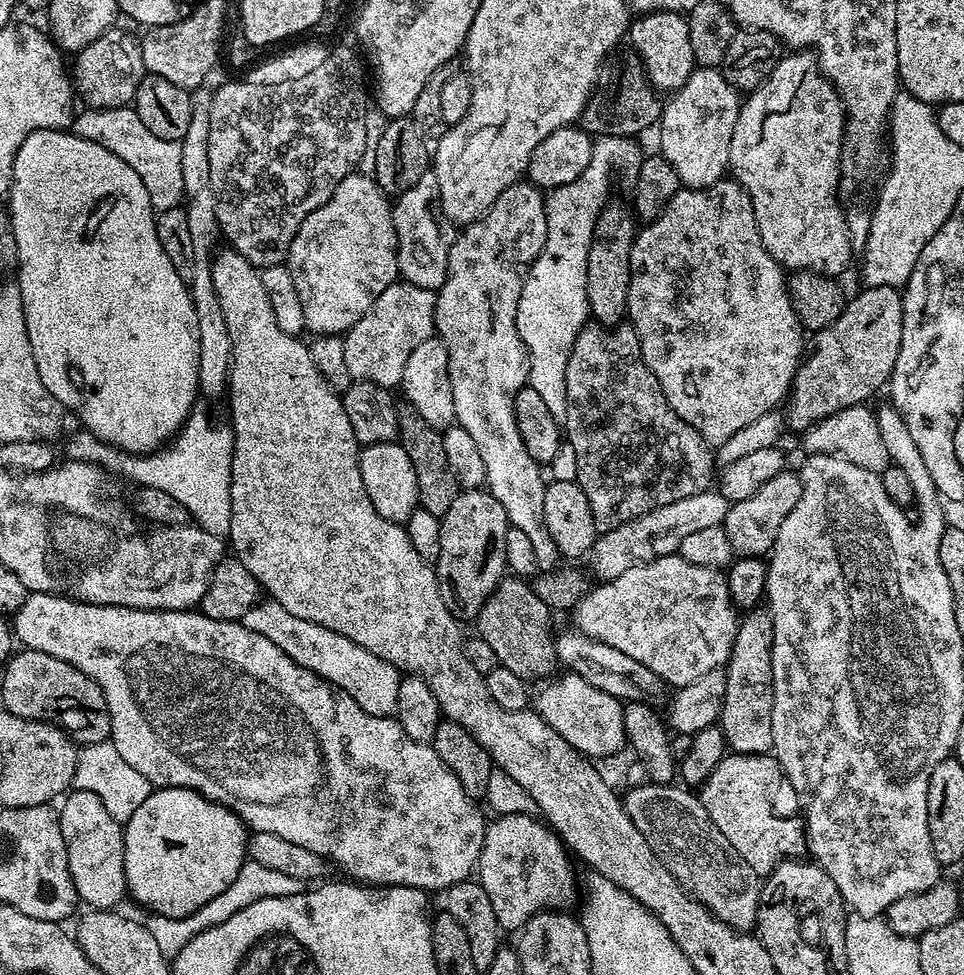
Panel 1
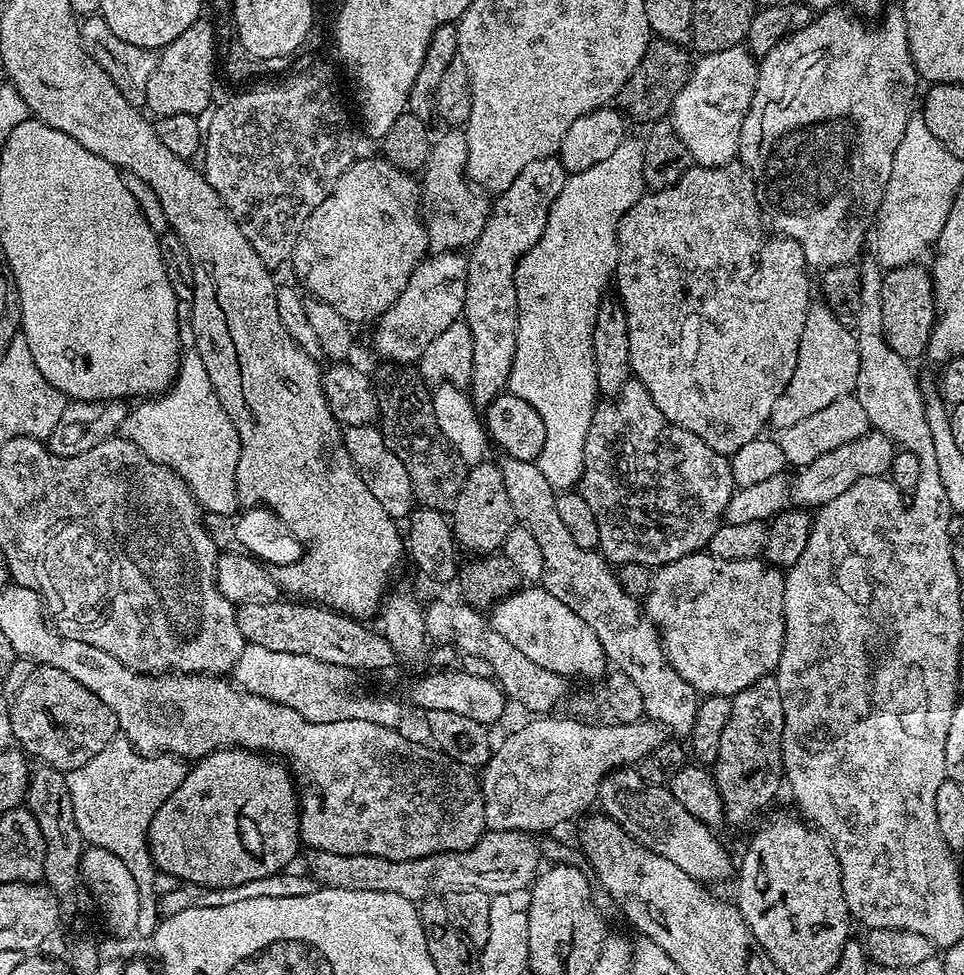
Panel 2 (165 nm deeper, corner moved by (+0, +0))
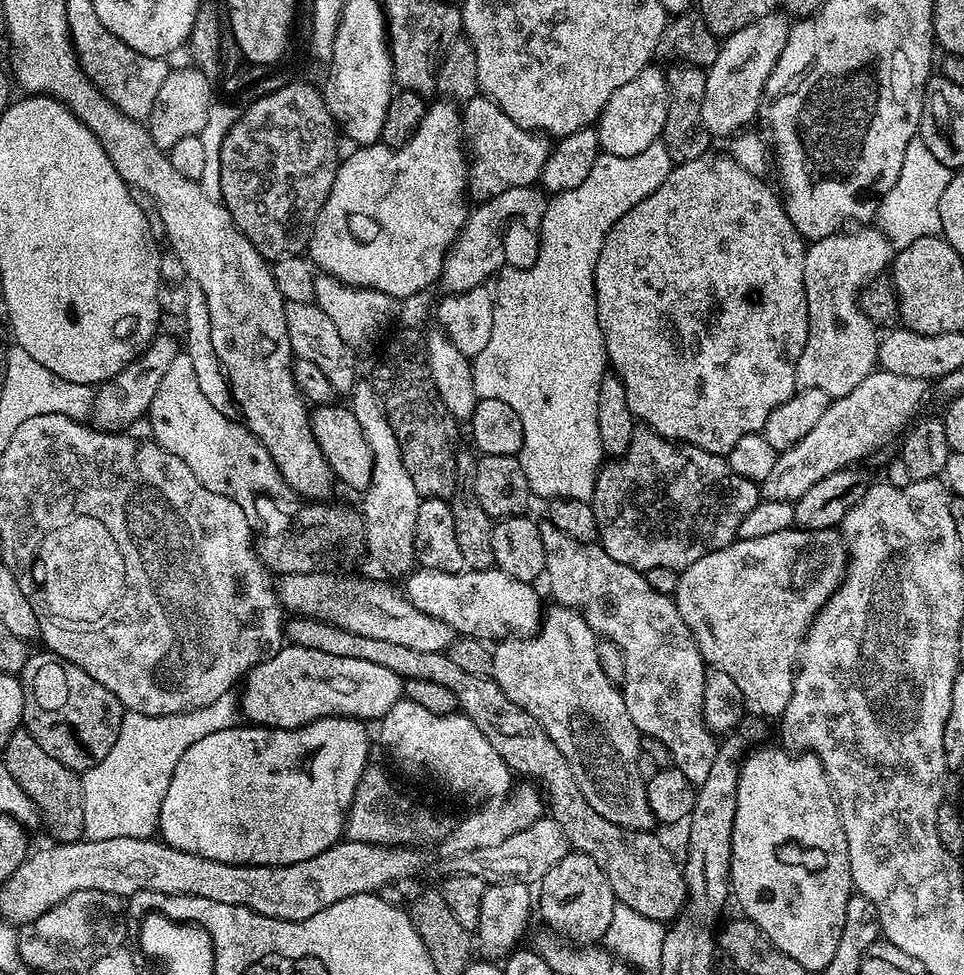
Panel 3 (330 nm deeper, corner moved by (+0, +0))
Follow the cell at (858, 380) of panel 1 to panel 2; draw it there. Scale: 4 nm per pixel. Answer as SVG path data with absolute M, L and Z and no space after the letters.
M913 262L903 264L901 268L894 268L883 273L884 281L878 288L882 298L882 326L885 340L895 354L904 360L916 362L928 350L928 339L936 321L936 303L932 289L932 274L923 263Z

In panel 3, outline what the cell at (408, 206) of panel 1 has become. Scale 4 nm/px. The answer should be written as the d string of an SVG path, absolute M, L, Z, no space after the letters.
M483 94L463 101L462 123L470 149L468 191L473 197L480 196L476 198L485 201L502 194L502 190L531 188L539 181L542 166L546 166L554 145L547 135L518 126L518 122L498 106L498 102Z

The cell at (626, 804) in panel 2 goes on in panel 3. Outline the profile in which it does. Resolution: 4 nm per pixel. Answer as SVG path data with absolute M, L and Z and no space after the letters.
M553 603L552 609L543 613L540 630L535 636L523 638L505 638L491 649L493 656L493 672L491 677L502 686L502 694L510 698L530 718L538 722L550 734L550 742L562 750L562 758L570 762L570 774L574 774L574 782L578 782L578 790L610 822L630 830L651 832L658 822L650 810L648 801L648 785L645 773L640 773L641 733L634 726L634 718L630 718L630 710L626 710L623 691L606 678L602 665L598 663L598 637L594 629L585 622L583 616L574 608L565 604Z

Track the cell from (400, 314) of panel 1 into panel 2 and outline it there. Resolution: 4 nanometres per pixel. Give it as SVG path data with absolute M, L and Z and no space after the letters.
M439 252L420 261L410 274L406 290L398 294L396 301L375 321L376 352L385 361L394 364L415 365L426 354L426 346L464 314L464 299L468 283L467 255L460 252Z

